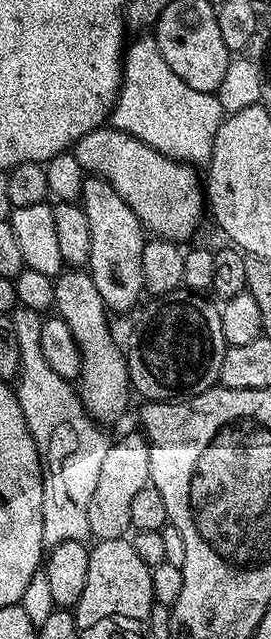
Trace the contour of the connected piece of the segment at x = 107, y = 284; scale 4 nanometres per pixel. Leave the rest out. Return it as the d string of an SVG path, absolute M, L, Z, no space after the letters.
M90 176L82 186L80 205L88 216L88 232L92 232L92 252L88 272L104 300L107 311L130 310L144 294L144 248L148 241L142 221L124 204L124 200L104 179Z

